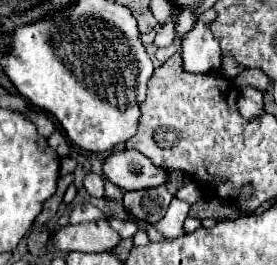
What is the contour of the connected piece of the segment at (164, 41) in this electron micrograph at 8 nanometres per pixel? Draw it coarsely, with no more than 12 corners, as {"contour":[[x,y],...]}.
{"contour":[[176,17],[158,29],[156,43],[158,47],[172,45],[176,37]]}

